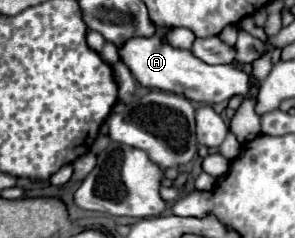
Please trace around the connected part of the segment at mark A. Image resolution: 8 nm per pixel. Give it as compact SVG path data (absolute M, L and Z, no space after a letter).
M154 34L154 38L128 38L122 46L118 46L120 60L128 66L134 78L146 88L158 88L164 92L182 94L194 102L226 102L232 94L246 96L250 90L250 76L234 66L208 66L190 50L174 48L162 34Z

